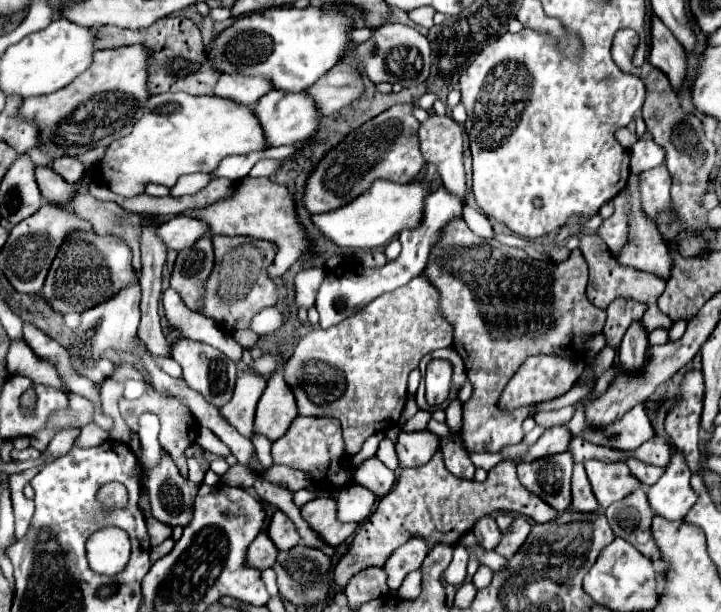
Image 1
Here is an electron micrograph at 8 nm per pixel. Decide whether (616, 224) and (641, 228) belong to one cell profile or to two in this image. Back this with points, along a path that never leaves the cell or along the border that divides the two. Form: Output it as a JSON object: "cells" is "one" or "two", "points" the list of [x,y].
{"cells":"two","points":[[628,218],[628,222],[630,223],[630,234]]}

